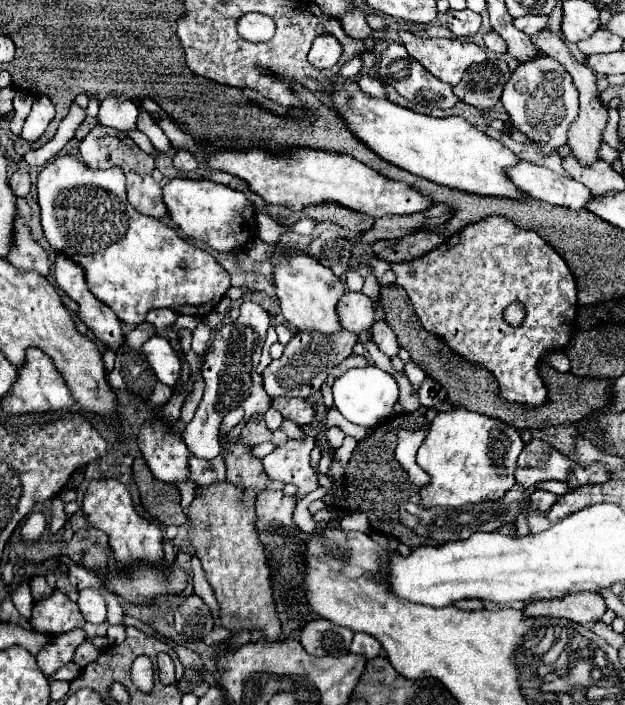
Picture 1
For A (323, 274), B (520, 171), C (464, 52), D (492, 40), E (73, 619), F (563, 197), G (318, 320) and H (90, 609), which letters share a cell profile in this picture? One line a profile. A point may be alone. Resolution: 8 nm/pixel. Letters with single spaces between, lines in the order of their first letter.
A G
B F
C
D
E
H

